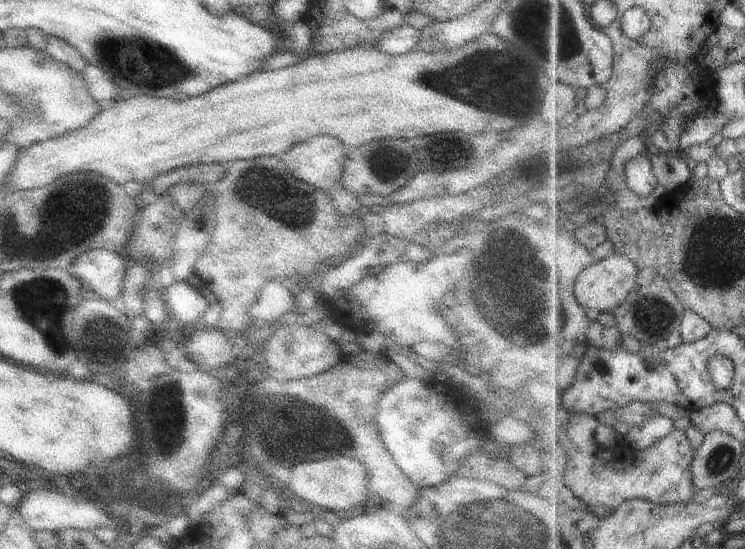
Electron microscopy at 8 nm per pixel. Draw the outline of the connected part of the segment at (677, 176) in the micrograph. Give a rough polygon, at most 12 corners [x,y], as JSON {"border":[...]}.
{"border":[[652,151],[654,174],[670,192],[692,182],[692,170],[679,155]]}

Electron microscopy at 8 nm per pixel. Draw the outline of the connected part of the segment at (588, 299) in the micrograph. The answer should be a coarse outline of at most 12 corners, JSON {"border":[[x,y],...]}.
{"border":[[611,255],[580,274],[576,296],[593,313],[622,306],[639,266]]}

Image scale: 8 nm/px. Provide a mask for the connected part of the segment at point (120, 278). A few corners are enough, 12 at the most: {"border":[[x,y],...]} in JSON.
{"border":[[93,248],[66,270],[104,300],[124,292],[127,269],[112,250]]}

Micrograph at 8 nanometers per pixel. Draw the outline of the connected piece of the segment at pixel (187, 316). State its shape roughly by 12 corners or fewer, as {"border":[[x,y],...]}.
{"border":[[188,281],[163,290],[170,316],[196,324],[210,304]]}

